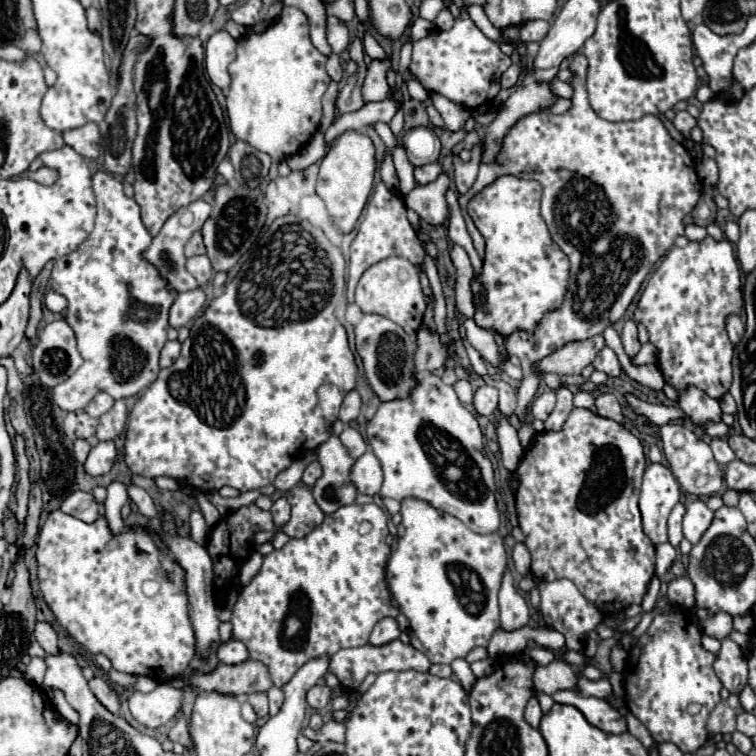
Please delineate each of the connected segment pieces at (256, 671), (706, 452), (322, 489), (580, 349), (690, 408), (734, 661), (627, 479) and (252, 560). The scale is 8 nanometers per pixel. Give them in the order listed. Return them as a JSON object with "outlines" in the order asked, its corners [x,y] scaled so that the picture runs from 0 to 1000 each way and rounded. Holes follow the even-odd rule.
{"outlines":[[[[324,874],[316,880],[290,880],[276,893],[253,896],[253,906],[261,906],[276,917],[292,917],[306,922],[332,919],[332,917],[351,917],[361,909],[353,882],[343,874]]],[[[874,562],[872,575],[874,575],[874,583],[877,583],[877,599],[885,610],[885,618],[888,618],[893,634],[898,636],[898,642],[906,652],[914,652],[914,655],[922,655],[922,657],[940,657],[940,655],[954,649],[956,620],[946,610],[940,591],[930,581],[925,581],[906,562]]],[[[443,575],[419,594],[419,602],[427,618],[427,631],[414,642],[411,649],[425,676],[440,679],[448,671],[467,665],[472,657],[470,642],[464,642],[462,634],[467,607],[459,602],[456,591]]],[[[787,443],[774,451],[755,451],[729,470],[718,472],[716,478],[708,480],[708,491],[721,496],[721,493],[737,493],[737,496],[766,496],[771,485],[784,480],[787,470],[800,459],[798,443]]],[[[914,512],[898,522],[898,538],[909,549],[909,554],[927,567],[933,567],[935,560],[951,560],[956,546],[951,538],[951,530],[935,525],[922,512]]],[[[964,843],[954,848],[954,861],[948,864],[946,890],[970,919],[978,919],[988,906],[988,872],[983,858]]],[[[758,541],[739,570],[718,570],[708,575],[705,589],[694,597],[694,607],[687,610],[681,628],[687,636],[687,697],[694,705],[694,721],[705,737],[702,755],[710,766],[755,766],[769,787],[798,813],[816,813],[832,800],[848,798],[866,758],[866,721],[851,702],[843,668],[853,615],[856,610],[845,581],[824,562],[787,549],[779,541]],[[824,655],[832,660],[832,684],[816,681],[816,660]]],[[[335,729],[327,742],[321,745],[321,750],[316,753],[316,771],[327,774],[327,769],[332,769],[332,763],[343,755],[343,747],[348,745],[348,734],[343,729]]]]}

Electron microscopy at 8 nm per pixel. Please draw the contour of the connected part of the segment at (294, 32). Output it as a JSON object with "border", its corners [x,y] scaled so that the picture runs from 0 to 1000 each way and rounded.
{"border":[[[377,7],[372,20],[364,25],[364,30],[353,41],[329,44],[319,49],[313,60],[313,78],[303,86],[306,115],[300,120],[300,152],[303,152],[303,168],[308,179],[329,189],[340,200],[353,202],[364,216],[393,205],[403,194],[409,181],[419,173],[425,152],[427,152],[425,128],[438,110],[430,83],[433,83],[433,75],[425,73],[411,60],[403,17],[390,9]]]}

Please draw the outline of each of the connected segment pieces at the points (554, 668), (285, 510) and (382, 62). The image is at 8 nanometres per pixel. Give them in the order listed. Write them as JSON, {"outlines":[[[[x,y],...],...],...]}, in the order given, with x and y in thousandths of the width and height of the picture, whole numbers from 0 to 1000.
{"outlines":[[[[731,874],[724,882],[710,882],[705,893],[708,914],[718,914],[726,919],[731,919],[739,911],[761,911],[761,901],[763,893],[747,874]]],[[[377,657],[366,660],[358,671],[358,681],[361,681],[361,692],[364,692],[364,702],[369,702],[385,684],[385,668],[380,665]]],[[[493,78],[485,89],[485,102],[480,110],[480,134],[507,134],[515,126],[515,110],[512,110],[512,94],[517,91],[517,78]]]]}

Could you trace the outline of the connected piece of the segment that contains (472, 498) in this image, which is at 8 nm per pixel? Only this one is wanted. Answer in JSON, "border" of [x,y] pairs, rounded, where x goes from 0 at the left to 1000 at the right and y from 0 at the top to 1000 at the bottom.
{"border":[[[565,493],[554,501],[554,507],[536,528],[504,533],[496,552],[485,560],[485,583],[507,618],[509,636],[501,649],[504,657],[517,657],[525,663],[546,657],[565,663],[575,673],[583,673],[610,687],[628,705],[652,705],[660,700],[652,615],[642,599],[636,565],[631,554],[615,541],[615,536],[604,528],[599,512],[589,509],[583,499]]]}

